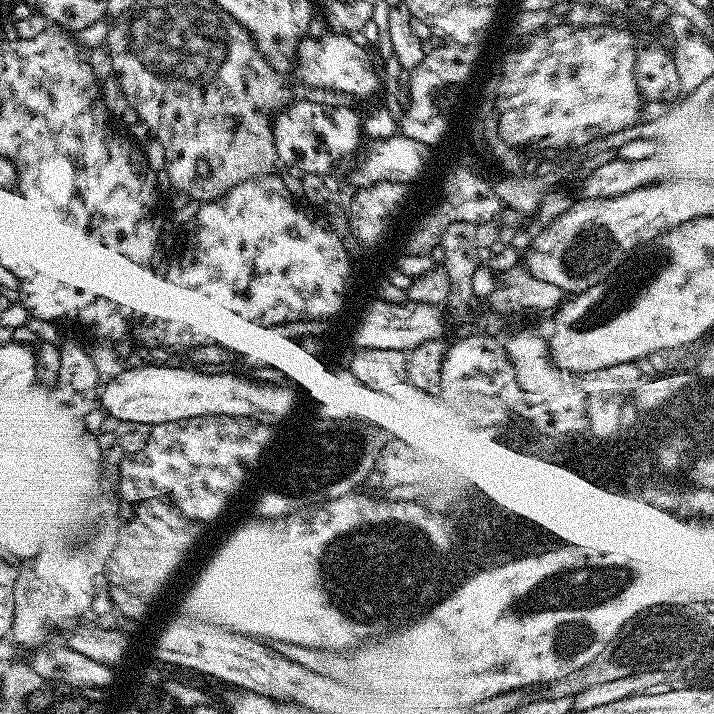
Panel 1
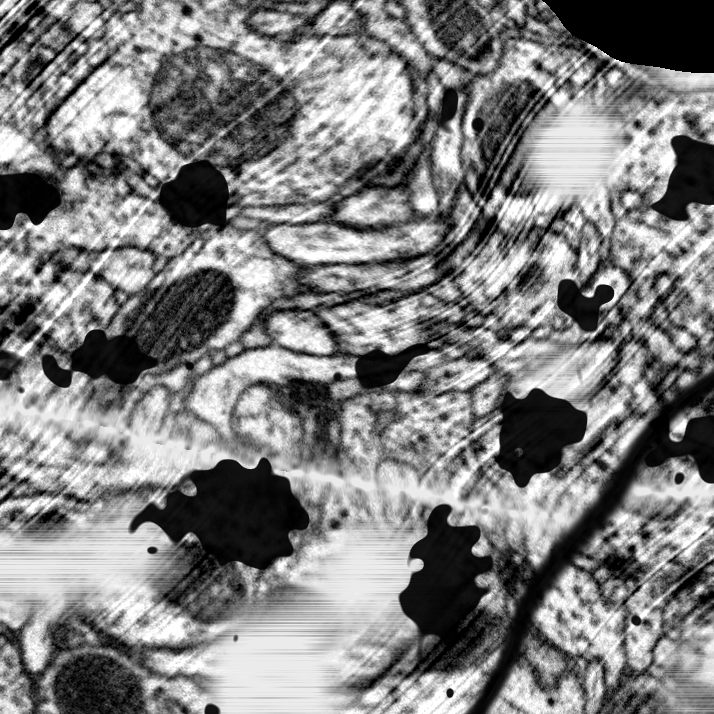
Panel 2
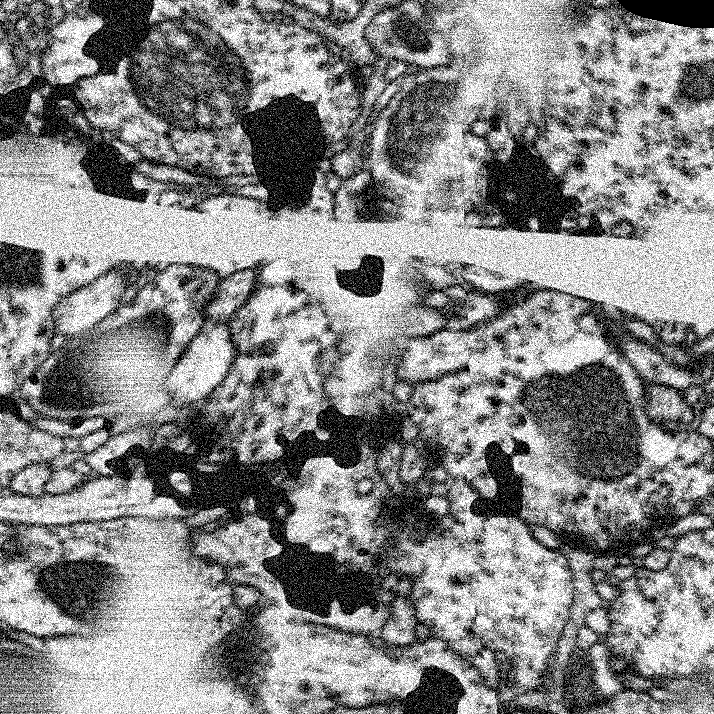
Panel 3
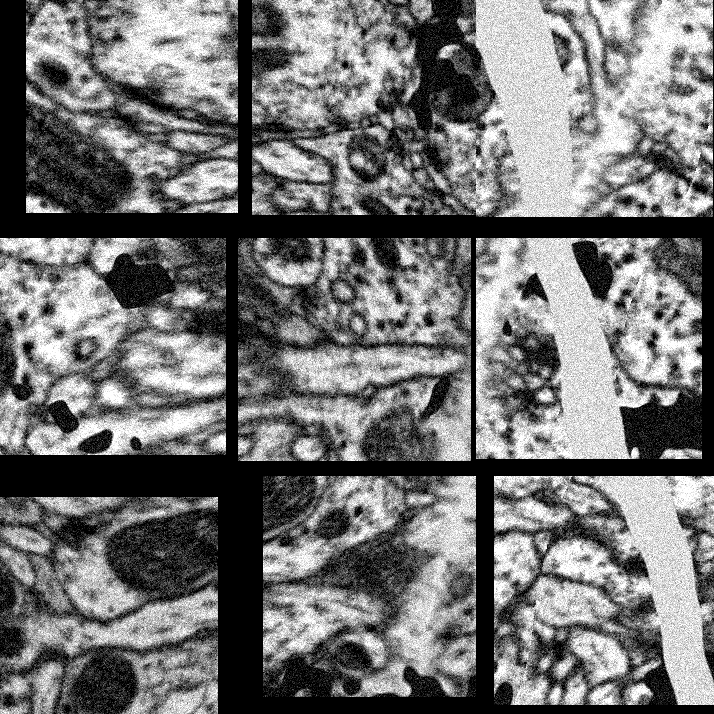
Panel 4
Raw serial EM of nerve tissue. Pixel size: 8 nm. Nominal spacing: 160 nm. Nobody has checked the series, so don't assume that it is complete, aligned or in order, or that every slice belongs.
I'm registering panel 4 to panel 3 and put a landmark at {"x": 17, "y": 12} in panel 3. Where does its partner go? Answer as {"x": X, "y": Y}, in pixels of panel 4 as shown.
{"x": 37, "y": 19}

